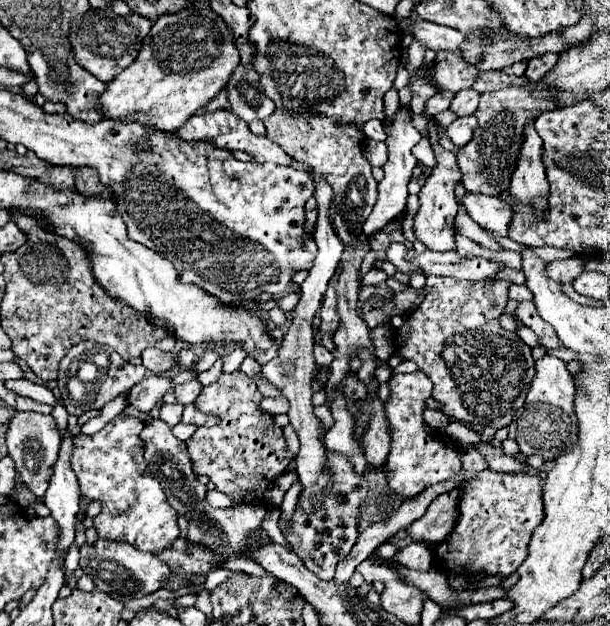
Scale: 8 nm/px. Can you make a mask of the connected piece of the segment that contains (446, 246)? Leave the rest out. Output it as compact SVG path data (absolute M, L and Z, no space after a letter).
M437 117L429 119L427 129L429 129L429 141L431 141L431 147L433 147L437 163L435 163L431 175L427 177L427 183L419 191L419 203L421 203L421 207L419 207L419 213L415 217L413 231L427 245L427 249L431 249L431 251L449 251L449 249L455 249L455 241L453 241L453 219L455 219L455 215L459 211L459 205L457 205L457 199L455 199L455 185L461 181L463 175L459 173L455 155L439 145L441 123L437 121Z

